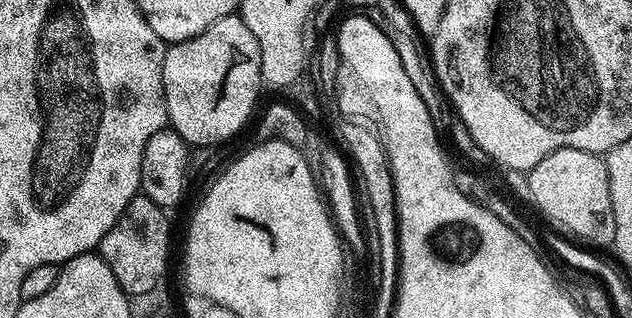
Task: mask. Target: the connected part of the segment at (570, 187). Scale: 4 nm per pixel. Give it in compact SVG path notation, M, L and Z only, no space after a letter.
M564 148L555 150L529 169L529 196L533 204L562 233L584 242L612 245L615 238L615 214L611 202L609 171L598 153Z

